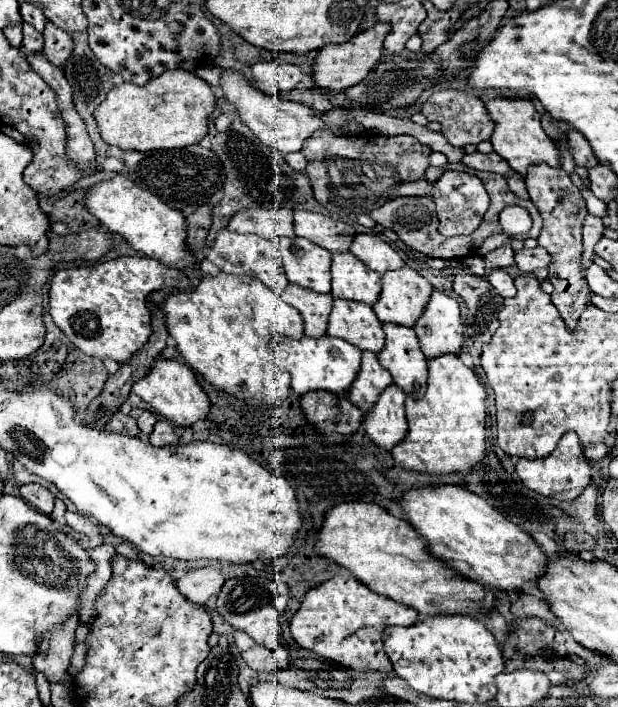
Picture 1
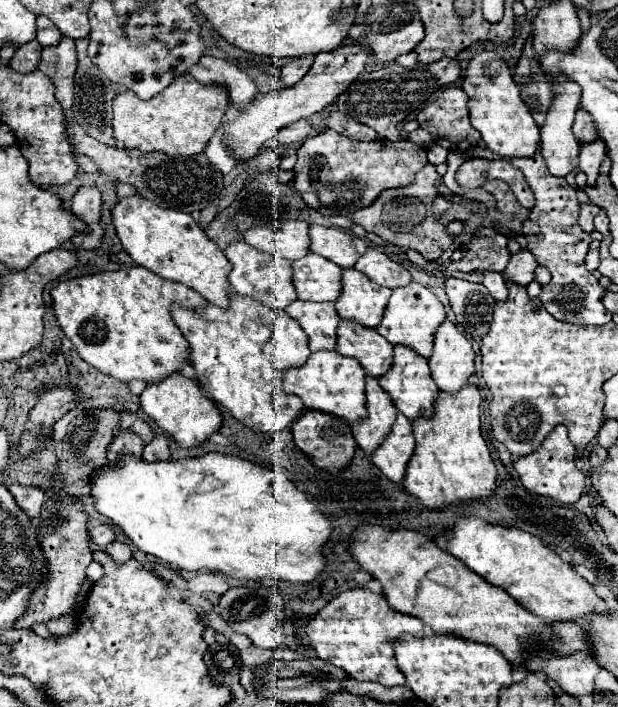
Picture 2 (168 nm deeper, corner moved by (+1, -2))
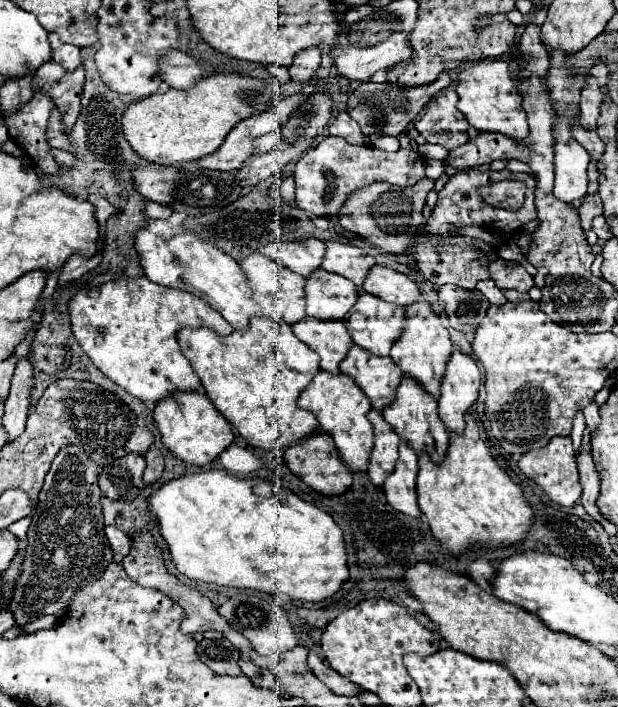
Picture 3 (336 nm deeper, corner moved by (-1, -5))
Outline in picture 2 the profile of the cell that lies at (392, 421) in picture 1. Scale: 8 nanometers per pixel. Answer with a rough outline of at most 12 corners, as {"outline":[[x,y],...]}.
{"outline":[[398,413],[392,433],[372,455],[402,485],[412,453],[412,423]]}

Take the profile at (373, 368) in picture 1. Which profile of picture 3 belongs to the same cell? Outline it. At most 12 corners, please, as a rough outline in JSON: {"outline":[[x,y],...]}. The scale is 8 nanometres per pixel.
{"outline":[[370,410],[374,448],[368,476],[376,486],[394,470],[400,436],[380,410]]}

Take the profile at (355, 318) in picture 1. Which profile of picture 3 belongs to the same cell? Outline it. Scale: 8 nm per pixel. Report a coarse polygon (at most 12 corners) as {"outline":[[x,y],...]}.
{"outline":[[356,344],[340,362],[378,410],[392,402],[402,370]]}

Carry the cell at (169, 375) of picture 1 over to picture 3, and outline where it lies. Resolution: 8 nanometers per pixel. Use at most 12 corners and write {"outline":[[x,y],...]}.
{"outline":[[198,392],[158,400],[164,446],[188,464],[212,462],[234,440]]}

